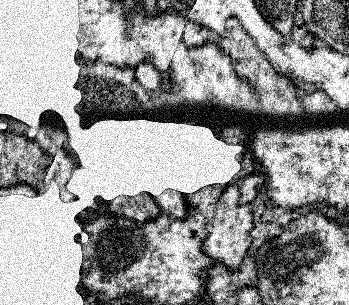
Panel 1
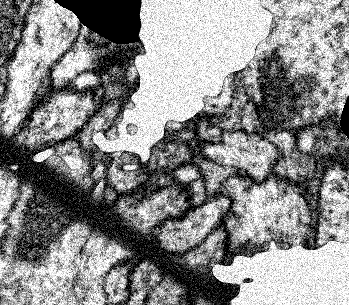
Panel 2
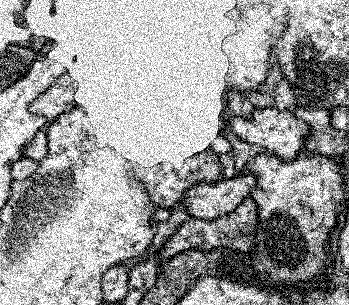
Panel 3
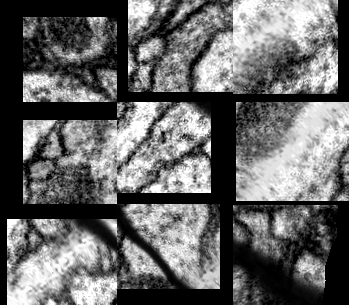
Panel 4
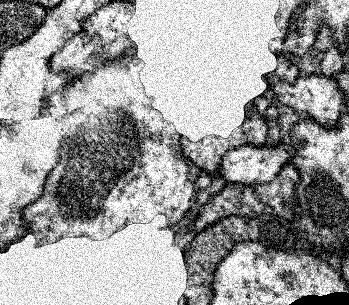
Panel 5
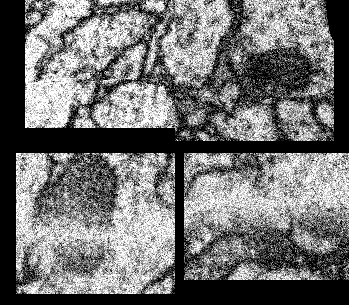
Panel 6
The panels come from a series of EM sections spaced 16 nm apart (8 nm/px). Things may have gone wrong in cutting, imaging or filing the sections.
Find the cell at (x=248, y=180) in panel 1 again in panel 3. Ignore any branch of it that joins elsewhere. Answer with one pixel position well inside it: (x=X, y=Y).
(x=240, y=106)

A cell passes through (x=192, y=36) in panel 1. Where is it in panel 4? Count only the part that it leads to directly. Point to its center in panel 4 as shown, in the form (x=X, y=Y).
(x=53, y=149)

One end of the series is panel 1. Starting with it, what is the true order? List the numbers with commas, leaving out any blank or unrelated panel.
1, 2, 3, 4, 5, 6

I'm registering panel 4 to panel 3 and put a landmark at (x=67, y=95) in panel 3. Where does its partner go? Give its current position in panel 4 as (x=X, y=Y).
(x=148, y=164)

